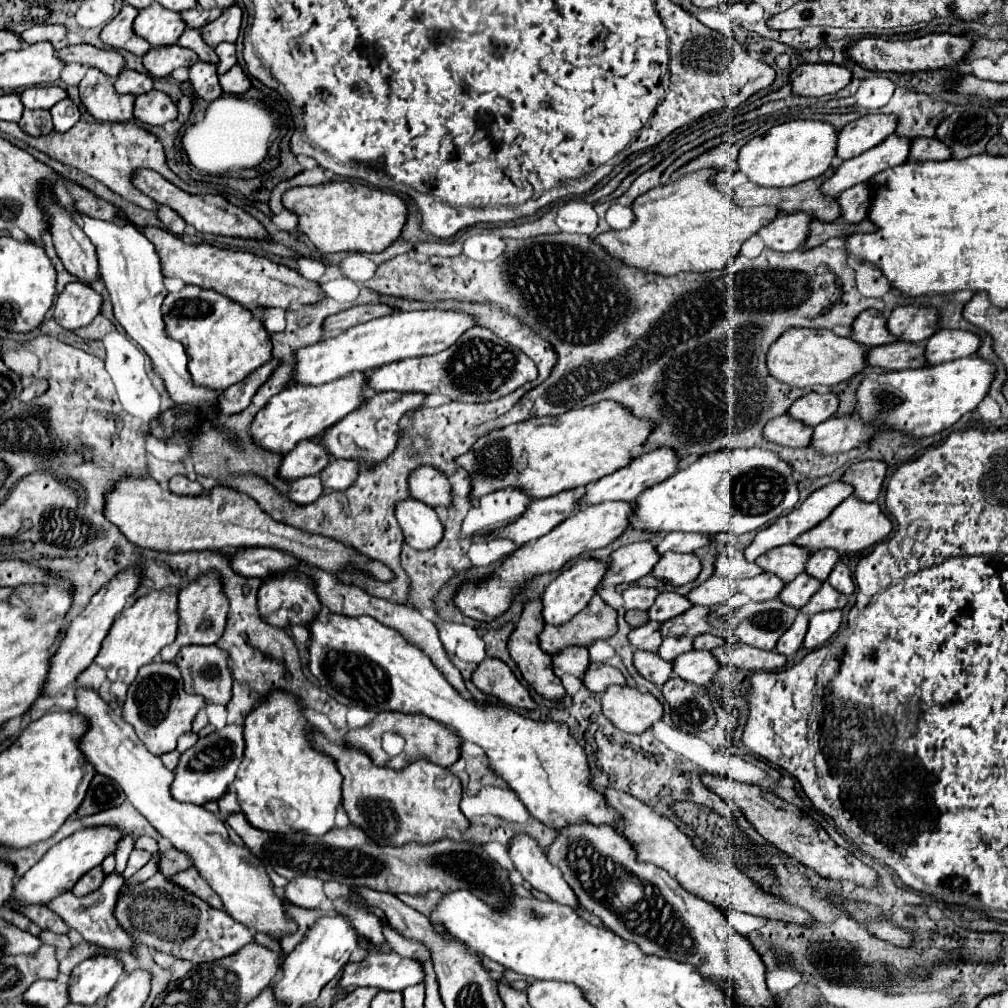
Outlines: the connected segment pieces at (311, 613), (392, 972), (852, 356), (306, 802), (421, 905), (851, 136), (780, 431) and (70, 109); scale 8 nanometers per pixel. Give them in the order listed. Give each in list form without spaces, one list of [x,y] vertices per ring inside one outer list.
[[[275,576],[273,580],[267,580],[257,594],[257,608],[259,608],[259,616],[265,624],[277,626],[277,628],[289,628],[289,626],[309,626],[311,620],[317,616],[317,612],[321,610],[321,604],[317,600],[315,594],[315,586],[311,586],[311,580],[307,576]]]
[[[371,952],[361,962],[345,966],[341,986],[375,986],[381,990],[403,990],[425,978],[417,960],[403,958],[397,952]]]
[[[791,328],[771,346],[767,354],[767,366],[771,376],[785,384],[795,384],[797,388],[833,388],[863,372],[867,366],[865,358],[867,348],[851,338],[841,338],[831,330]]]
[[[273,692],[269,698],[267,698],[267,702],[263,702],[261,706],[257,706],[247,718],[245,718],[245,728],[243,728],[243,736],[245,736],[245,756],[243,756],[243,762],[241,762],[241,766],[239,766],[239,770],[237,770],[237,778],[235,778],[235,782],[233,782],[233,788],[235,788],[235,794],[237,794],[237,802],[239,802],[239,808],[241,808],[241,812],[245,814],[245,818],[247,818],[247,822],[249,824],[253,824],[255,828],[259,828],[259,830],[265,830],[265,832],[303,832],[303,834],[311,834],[311,836],[323,836],[323,834],[327,834],[331,828],[335,828],[335,812],[337,812],[337,806],[339,806],[339,802],[341,802],[341,774],[339,774],[339,770],[337,770],[337,766],[335,766],[335,762],[333,760],[329,760],[329,756],[319,756],[319,752],[311,746],[311,742],[309,742],[309,732],[307,732],[307,728],[311,728],[309,724],[307,724],[307,720],[303,718],[303,714],[301,714],[301,704],[299,704],[299,700],[295,698],[295,696],[287,696],[287,692]]]
[[[435,890],[425,892],[425,894],[421,894],[420,896],[413,896],[409,894],[395,895],[409,907],[417,910],[417,912],[423,912],[425,916],[429,916],[429,914],[431,914],[431,910],[437,906],[437,902],[443,898],[443,894],[441,894],[441,892],[435,892]]]
[[[867,114],[857,118],[839,132],[837,158],[849,160],[859,156],[861,152],[867,152],[869,148],[891,136],[895,128],[897,120],[891,114]]]
[[[787,414],[773,418],[771,422],[767,422],[763,430],[767,440],[789,448],[807,448],[811,444],[811,432],[813,432],[811,426],[805,426],[803,422],[795,422]]]
[[[65,98],[59,104],[55,104],[55,108],[51,108],[51,116],[53,116],[53,130],[67,132],[77,124],[81,114],[79,114],[79,108],[69,98]]]

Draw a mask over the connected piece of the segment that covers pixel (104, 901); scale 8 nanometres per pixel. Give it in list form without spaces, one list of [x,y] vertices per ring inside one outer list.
[[[109,874],[103,880],[99,890],[95,890],[95,892],[83,896],[83,898],[77,898],[71,892],[63,892],[55,900],[47,902],[45,906],[51,908],[57,916],[61,916],[65,920],[65,924],[71,930],[77,930],[87,942],[103,946],[107,950],[127,950],[127,948],[131,948],[131,938],[127,936],[127,932],[123,928],[119,928],[119,922],[113,918],[115,900],[117,900],[117,894],[119,894],[121,886],[123,886],[123,878],[117,876],[117,874]]]

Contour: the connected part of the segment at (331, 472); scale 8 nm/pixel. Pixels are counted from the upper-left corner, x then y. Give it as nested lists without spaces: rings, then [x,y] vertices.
[[[331,460],[331,464],[321,472],[321,480],[327,492],[345,490],[357,480],[359,462],[357,460]]]

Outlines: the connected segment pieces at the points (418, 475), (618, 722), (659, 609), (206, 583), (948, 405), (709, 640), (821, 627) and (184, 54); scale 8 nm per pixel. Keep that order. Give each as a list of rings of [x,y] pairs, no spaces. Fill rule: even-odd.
[[[423,466],[417,468],[409,478],[409,490],[411,496],[423,504],[429,504],[433,508],[449,508],[451,506],[451,486],[443,472]]]
[[[611,686],[601,696],[601,712],[617,730],[623,730],[627,734],[641,734],[651,728],[653,722],[661,720],[663,706],[651,694],[641,694],[629,686]]]
[[[661,592],[655,598],[655,604],[649,608],[649,620],[655,620],[659,624],[687,612],[691,608],[691,602],[685,596],[679,596],[675,592]]]
[[[209,570],[203,576],[199,576],[197,580],[193,580],[189,586],[185,586],[179,592],[179,628],[177,628],[177,638],[175,638],[173,644],[169,644],[169,646],[165,646],[161,650],[163,662],[173,662],[177,652],[183,646],[189,646],[189,644],[217,644],[217,640],[225,632],[227,612],[229,612],[229,600],[223,594],[223,584],[221,584],[221,578],[219,578],[217,570]],[[203,620],[211,620],[213,626],[209,630],[199,630],[199,624]]]
[[[981,356],[959,358],[917,370],[887,372],[875,380],[863,380],[859,384],[857,412],[867,422],[885,424],[887,428],[909,432],[913,436],[933,436],[979,406],[989,392],[995,372],[995,364]]]
[[[703,634],[703,636],[697,636],[697,638],[693,640],[693,648],[695,648],[695,650],[713,650],[713,648],[717,648],[717,646],[723,646],[723,644],[725,644],[725,640],[717,638],[717,636],[713,636],[713,634]]]
[[[829,610],[829,612],[819,612],[815,616],[809,616],[809,630],[803,646],[807,650],[819,648],[839,630],[839,626],[841,626],[841,610]]]
[[[177,44],[173,46],[159,46],[151,48],[143,56],[143,66],[151,76],[163,78],[169,76],[177,68],[191,68],[197,62],[195,52],[189,52],[187,48],[181,48]]]

